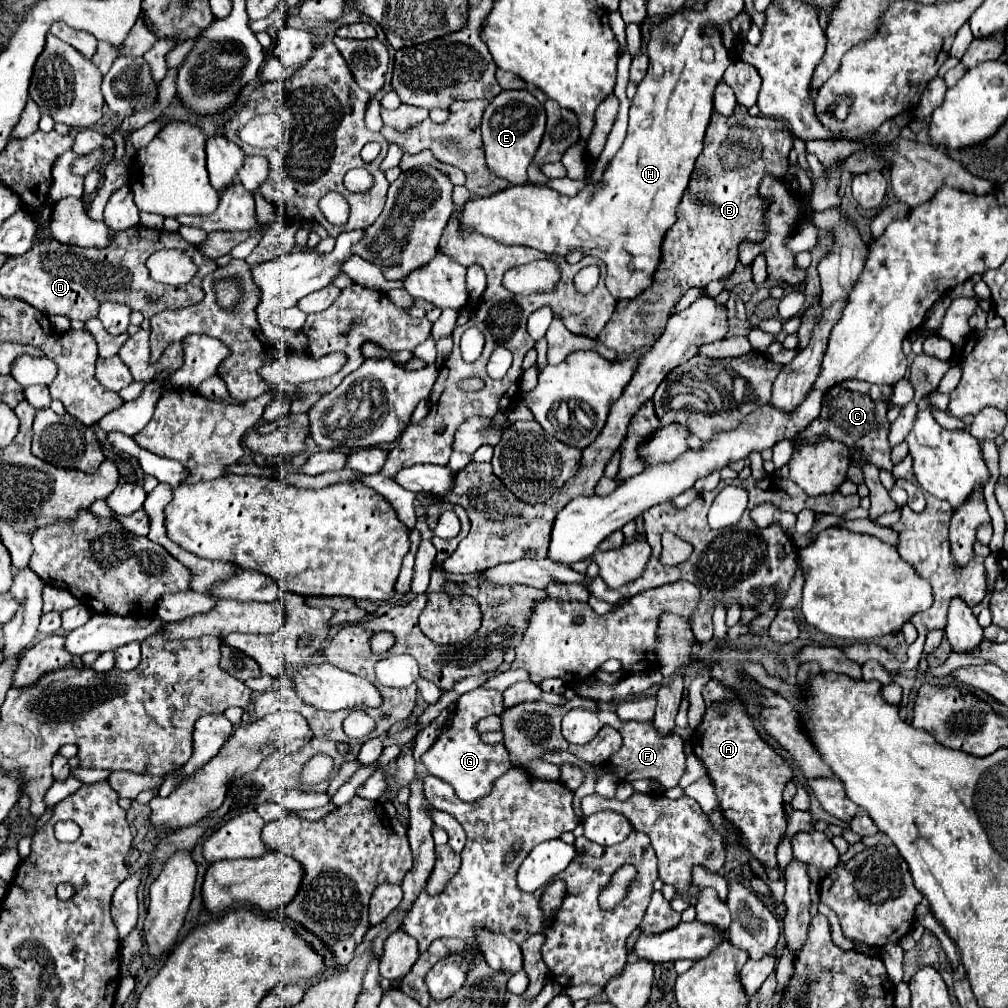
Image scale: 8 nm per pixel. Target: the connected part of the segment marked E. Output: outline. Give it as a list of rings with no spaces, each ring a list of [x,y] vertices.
[[[503,90],[491,100],[483,114],[483,144],[487,166],[509,180],[513,186],[527,184],[527,166],[533,160],[545,130],[545,108],[537,98],[527,90]]]

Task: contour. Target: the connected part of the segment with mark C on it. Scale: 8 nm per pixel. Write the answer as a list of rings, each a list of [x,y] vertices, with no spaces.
[[[843,382],[839,384],[839,388],[831,388],[831,392],[827,392],[827,396],[823,398],[823,408],[819,418],[813,420],[811,428],[807,428],[807,432],[799,436],[799,440],[795,442],[827,436],[847,444],[851,452],[861,448],[861,466],[851,464],[847,472],[847,478],[853,480],[855,484],[863,484],[863,460],[871,460],[871,464],[875,464],[877,468],[891,470],[893,462],[891,462],[891,448],[887,440],[891,424],[885,418],[887,408],[883,408],[883,400],[887,400],[887,392],[891,392],[891,386],[871,386],[871,394],[861,394],[853,390],[853,382]]]

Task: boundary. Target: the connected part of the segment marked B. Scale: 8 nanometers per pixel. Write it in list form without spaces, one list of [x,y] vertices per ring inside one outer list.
[[[741,104],[735,106],[733,116],[713,112],[705,134],[705,148],[695,162],[693,180],[679,204],[679,218],[663,240],[661,266],[653,278],[653,286],[635,300],[617,302],[613,316],[599,334],[599,342],[615,350],[621,358],[641,356],[661,336],[675,304],[689,288],[703,288],[711,280],[733,274],[739,242],[763,242],[767,234],[765,210],[769,202],[757,190],[765,174],[785,178],[791,148],[793,136],[789,128],[775,118],[753,118]]]

